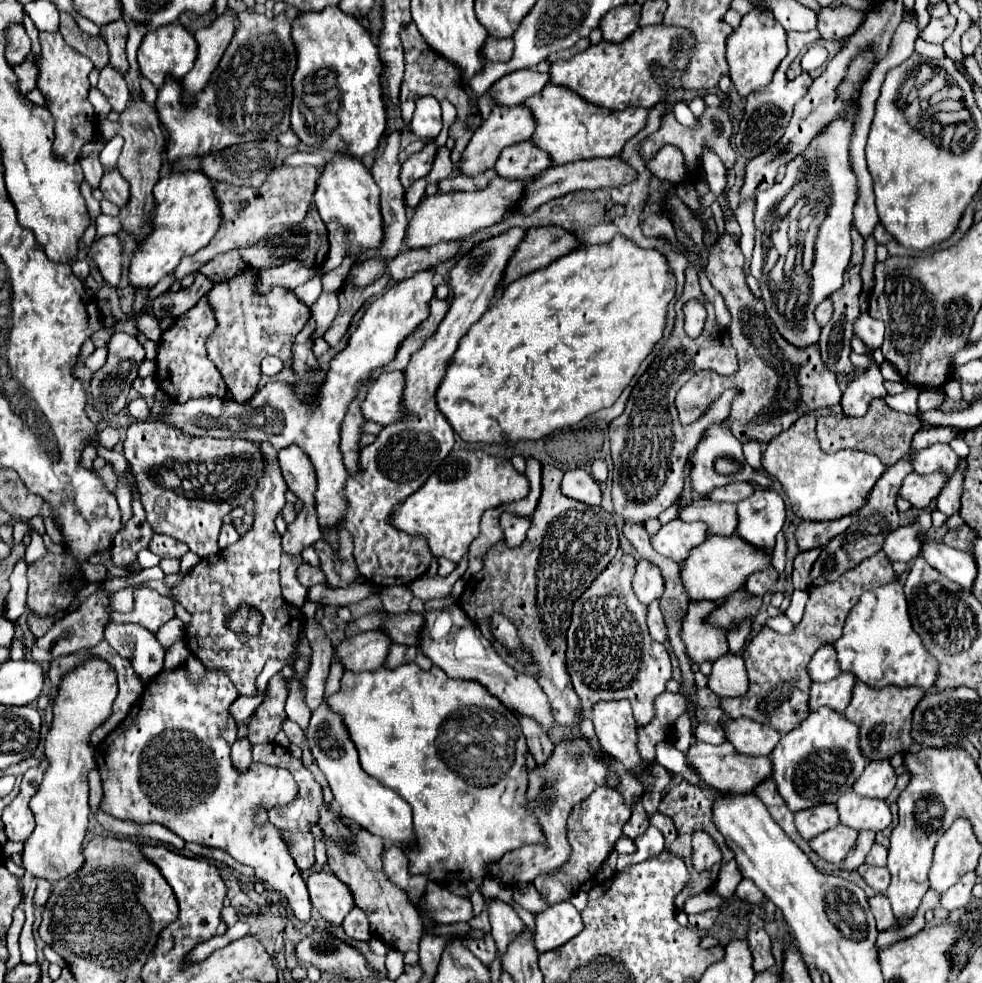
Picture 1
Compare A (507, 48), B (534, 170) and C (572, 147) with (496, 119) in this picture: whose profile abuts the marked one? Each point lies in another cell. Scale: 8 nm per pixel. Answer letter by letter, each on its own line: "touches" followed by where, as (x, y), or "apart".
A: apart
B: touches (508, 146)
C: touches (532, 117)

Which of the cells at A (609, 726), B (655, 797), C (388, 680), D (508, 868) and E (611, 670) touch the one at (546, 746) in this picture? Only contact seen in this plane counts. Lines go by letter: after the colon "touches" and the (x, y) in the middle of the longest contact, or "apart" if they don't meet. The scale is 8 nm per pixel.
A: apart
B: apart
C: touches (522, 733)
D: touches (547, 757)
E: apart

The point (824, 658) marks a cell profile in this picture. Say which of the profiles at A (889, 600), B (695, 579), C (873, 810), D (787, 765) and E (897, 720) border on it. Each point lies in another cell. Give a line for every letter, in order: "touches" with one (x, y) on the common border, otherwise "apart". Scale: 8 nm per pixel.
A: touches (836, 657)
B: apart
C: apart
D: apart
E: apart

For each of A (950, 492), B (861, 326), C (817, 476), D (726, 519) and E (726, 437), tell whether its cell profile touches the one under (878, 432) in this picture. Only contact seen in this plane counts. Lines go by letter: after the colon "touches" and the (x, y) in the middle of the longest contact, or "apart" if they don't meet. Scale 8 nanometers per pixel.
A: apart
B: apart
C: touches (844, 448)
D: apart
E: apart

